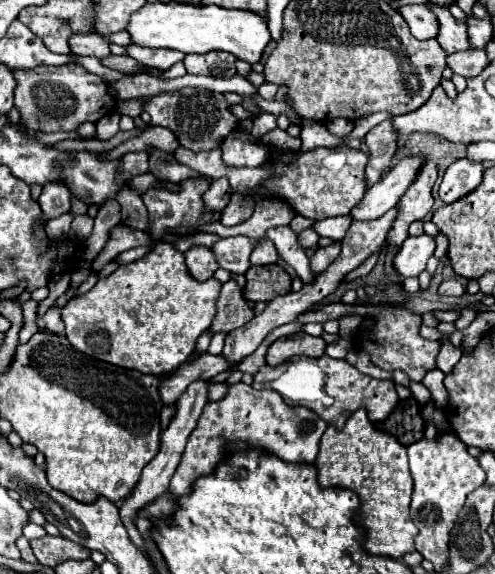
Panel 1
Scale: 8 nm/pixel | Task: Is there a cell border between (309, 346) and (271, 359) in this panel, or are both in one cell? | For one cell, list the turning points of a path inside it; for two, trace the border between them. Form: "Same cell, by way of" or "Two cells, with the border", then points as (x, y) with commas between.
Same cell, by way of (280, 357)

